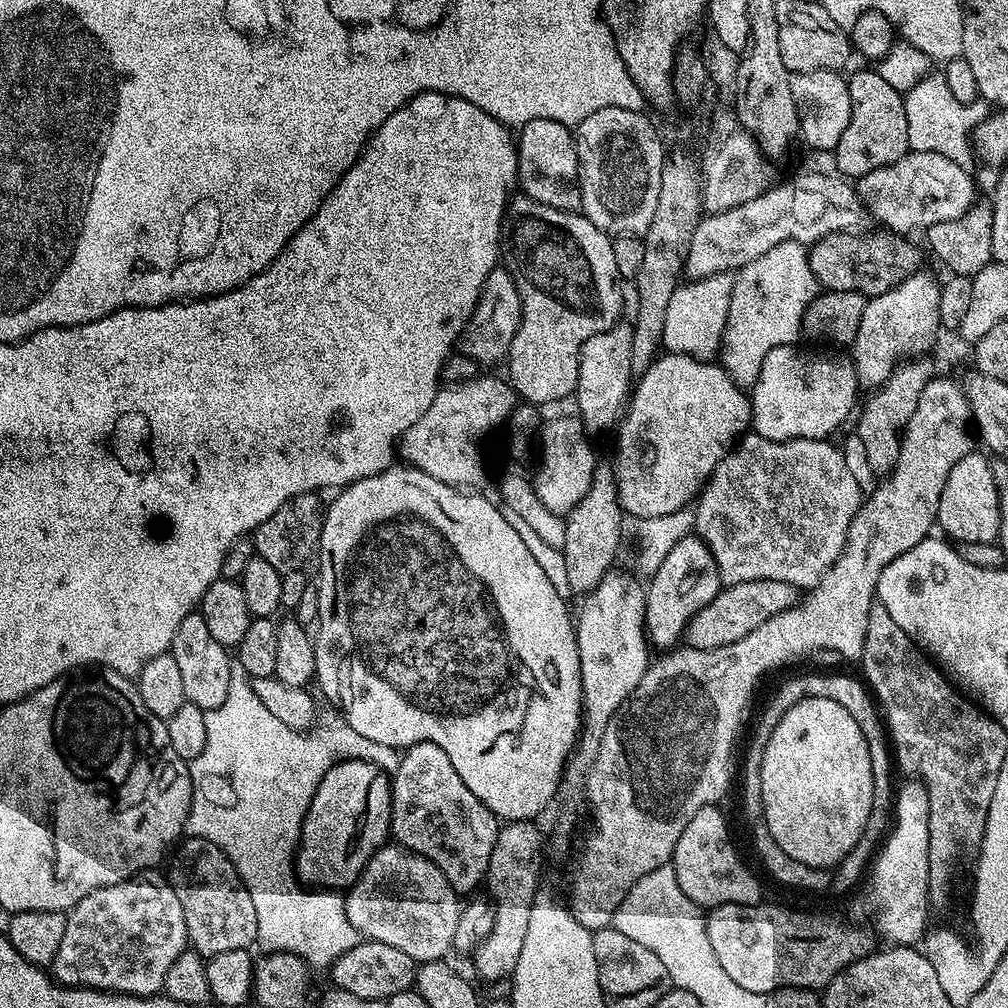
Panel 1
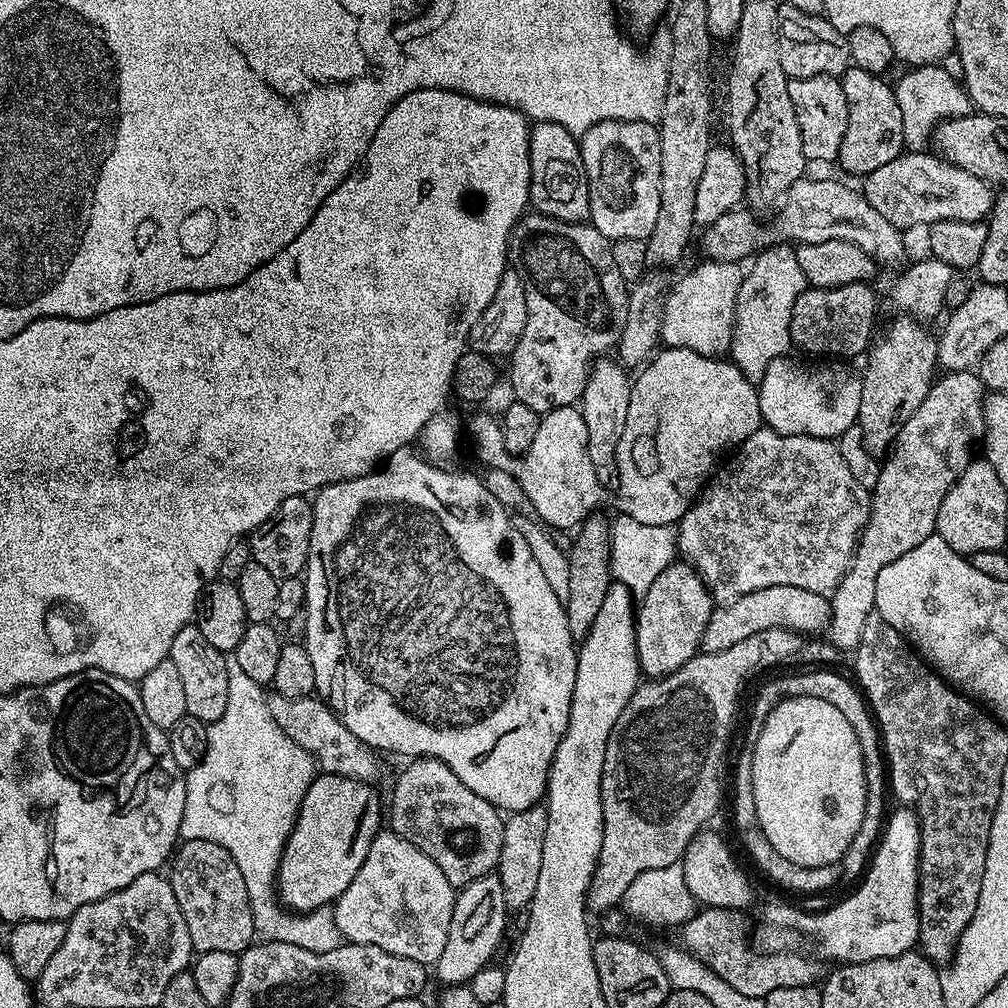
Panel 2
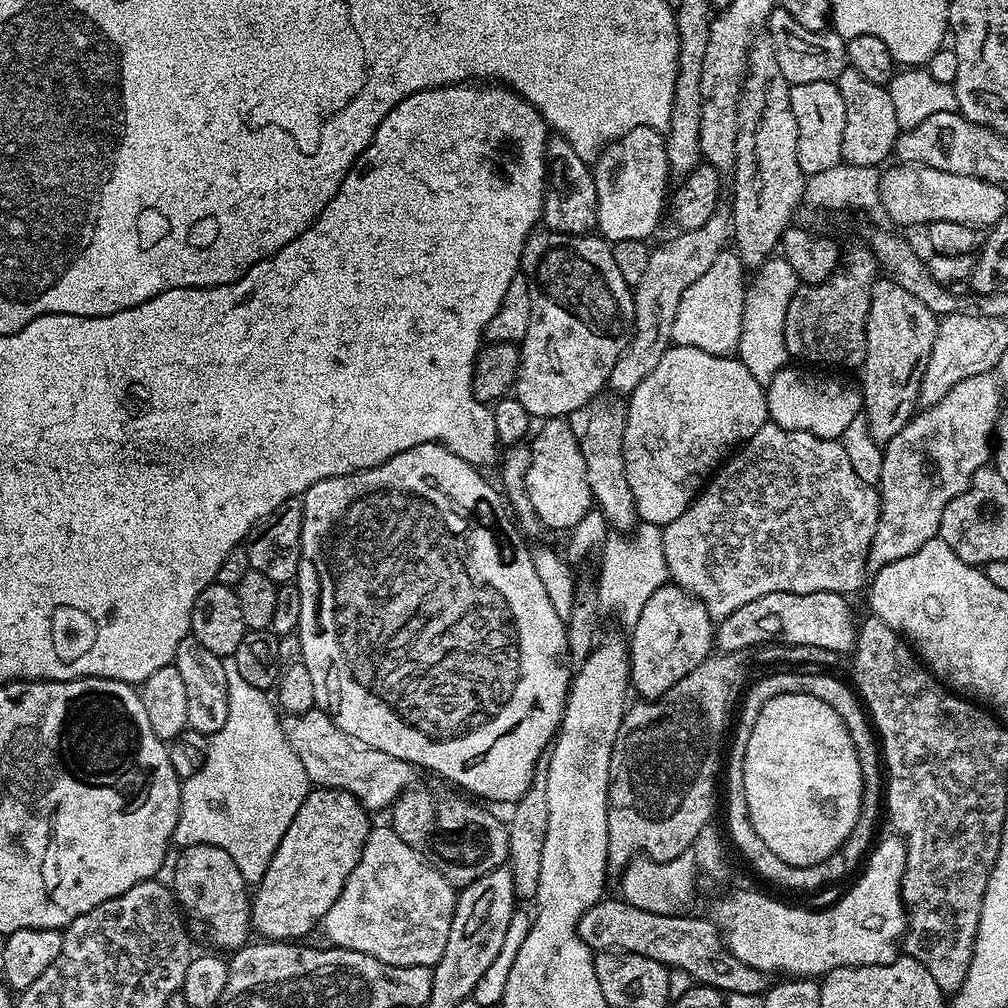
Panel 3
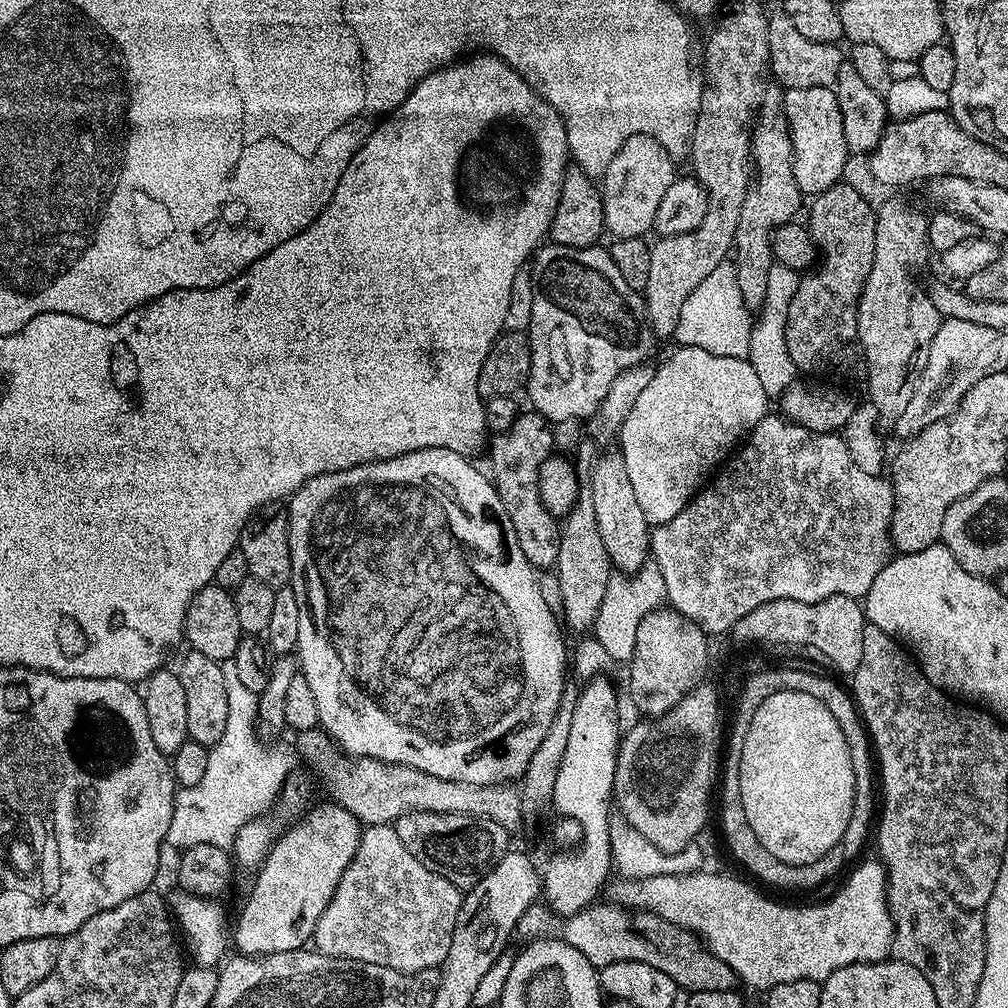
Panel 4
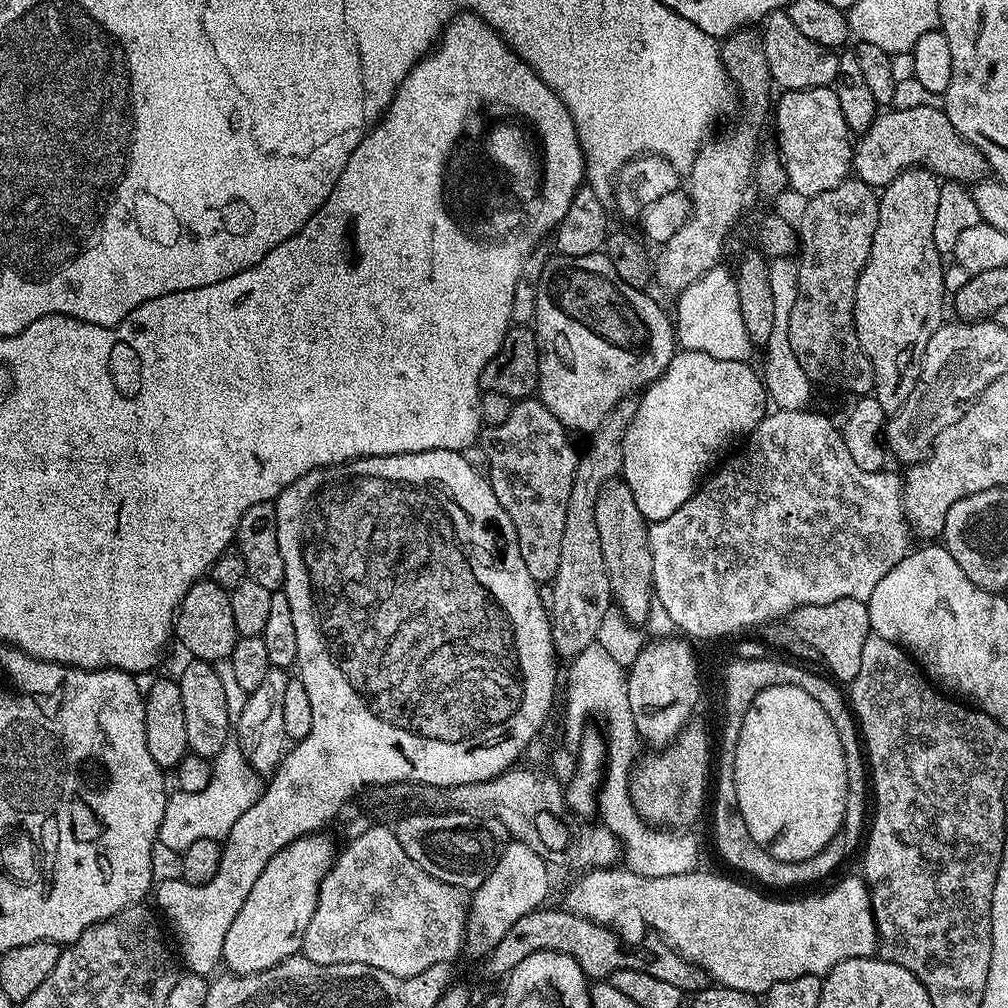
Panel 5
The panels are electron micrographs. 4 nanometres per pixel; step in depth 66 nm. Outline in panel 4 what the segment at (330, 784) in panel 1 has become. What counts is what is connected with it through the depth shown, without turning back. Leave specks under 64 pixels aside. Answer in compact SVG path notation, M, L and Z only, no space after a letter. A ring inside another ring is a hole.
M335 802L320 804L317 808L309 807L295 821L293 828L279 833L263 864L255 873L256 881L252 884L252 893L244 904L236 924L234 920L234 948L237 953L246 956L265 956L278 954L286 950L305 947L316 935L316 924L322 918L330 898L354 854L358 850L362 825L360 820Z

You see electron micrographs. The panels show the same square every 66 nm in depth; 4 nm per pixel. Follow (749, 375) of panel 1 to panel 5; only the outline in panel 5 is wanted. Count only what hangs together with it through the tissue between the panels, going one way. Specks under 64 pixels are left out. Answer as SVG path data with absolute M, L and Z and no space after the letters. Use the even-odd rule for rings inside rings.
M776 258L769 263L768 269L770 270L770 290L774 294L774 330L771 331L767 344L762 348L764 352L762 379L767 399L776 408L807 409L814 385L810 378L806 378L806 370L802 370L798 358L794 358L794 349L790 347L788 337L790 310L794 310L794 298L798 298L798 263L792 258Z

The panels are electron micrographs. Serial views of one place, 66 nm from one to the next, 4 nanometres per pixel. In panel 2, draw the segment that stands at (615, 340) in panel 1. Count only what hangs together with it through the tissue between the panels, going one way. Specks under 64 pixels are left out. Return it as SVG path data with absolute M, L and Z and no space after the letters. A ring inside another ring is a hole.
M600 358L593 363L592 370L588 374L586 390L580 395L578 407L585 419L587 433L589 434L590 461L594 462L594 471L604 486L611 485L616 479L616 455L618 454L618 442L622 442L622 429L626 427L626 414L629 413L631 388L633 377L629 369L625 368L619 359Z

